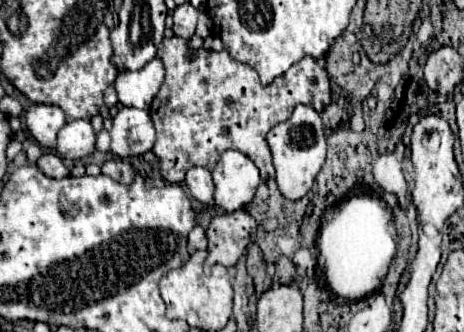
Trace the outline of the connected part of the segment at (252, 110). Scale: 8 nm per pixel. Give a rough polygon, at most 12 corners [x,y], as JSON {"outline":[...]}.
{"outline":[[163,39],[151,103],[167,183],[237,149],[275,175],[265,135],[331,103],[303,57],[261,87],[227,51]]}

